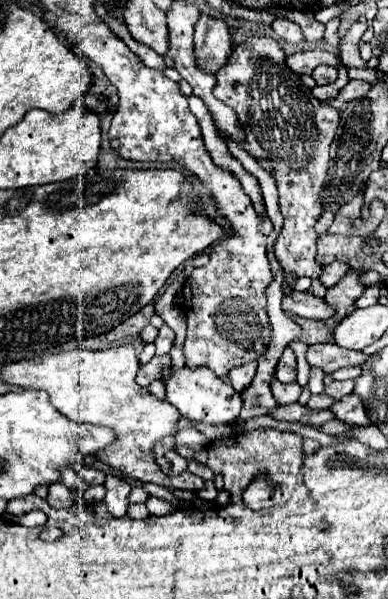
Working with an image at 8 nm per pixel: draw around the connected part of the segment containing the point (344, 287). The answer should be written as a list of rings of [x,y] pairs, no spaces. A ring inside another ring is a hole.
[[[351,269],[335,287],[331,287],[327,291],[325,301],[337,309],[335,323],[339,323],[345,317],[347,309],[361,297],[363,289],[365,289],[365,285],[359,281],[359,271]]]

